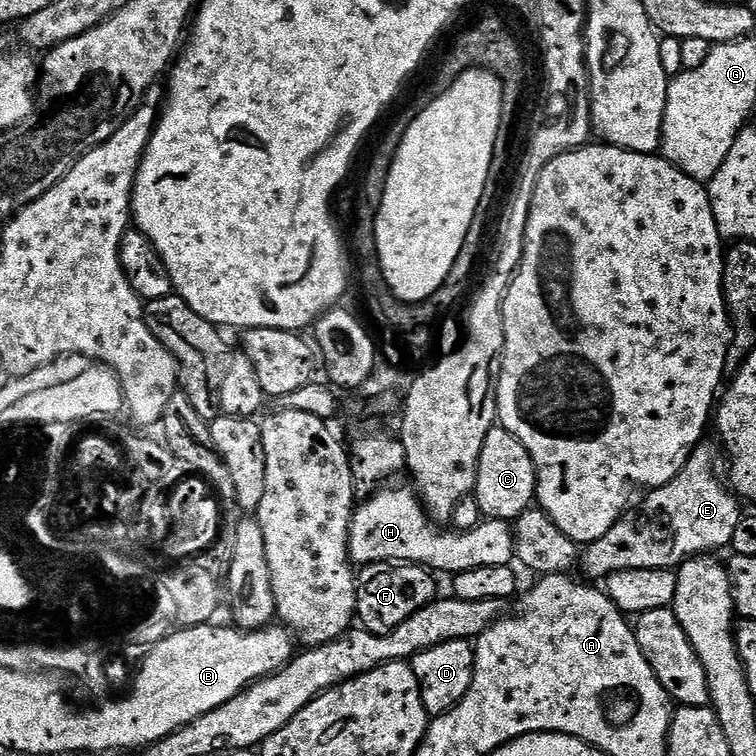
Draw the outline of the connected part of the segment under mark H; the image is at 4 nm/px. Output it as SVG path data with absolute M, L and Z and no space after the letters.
M385 486L379 492L371 493L365 499L368 501L364 505L361 503L352 513L352 522L348 526L348 554L353 565L403 562L419 564L436 574L441 574L440 572L455 574L466 570L478 570L482 566L509 566L517 559L515 534L509 521L488 518L478 527L465 532L459 530L436 532L437 525L428 515L419 495L411 487L408 487L409 489L392 487Z

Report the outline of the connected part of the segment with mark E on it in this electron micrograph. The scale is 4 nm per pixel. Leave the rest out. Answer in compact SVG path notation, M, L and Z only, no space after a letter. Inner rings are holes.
M701 442L688 455L686 466L682 466L679 474L660 488L653 488L647 493L644 505L637 512L629 511L621 516L620 521L602 538L583 549L579 557L578 568L585 572L587 579L592 582L607 581L610 574L622 570L642 570L643 568L675 569L694 556L716 554L719 548L727 549L734 538L734 529L738 527L738 518L742 515L741 501L716 477L716 452Z

